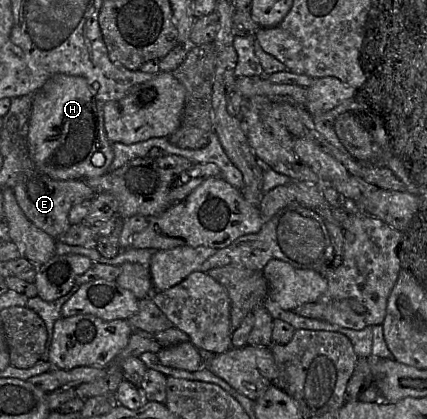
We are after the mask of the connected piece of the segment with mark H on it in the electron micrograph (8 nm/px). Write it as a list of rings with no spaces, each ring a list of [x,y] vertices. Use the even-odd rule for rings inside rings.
[[[55,74],[33,94],[25,140],[29,156],[40,171],[57,180],[98,177],[108,172],[114,151],[105,133],[102,104],[96,100],[87,80],[82,76]],[[95,152],[104,155],[103,165],[93,165],[91,158]]]

